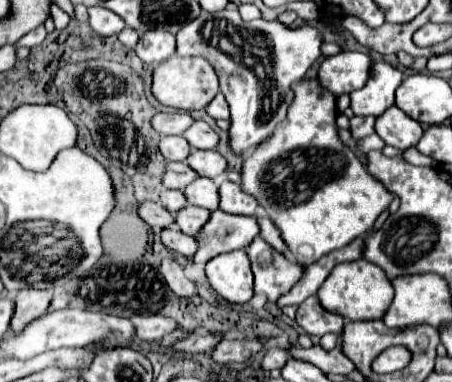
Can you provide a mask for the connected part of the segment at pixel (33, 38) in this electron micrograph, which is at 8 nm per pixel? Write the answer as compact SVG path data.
M40 25L40 27L36 27L34 31L30 31L30 33L26 33L20 41L18 41L18 47L36 47L36 45L40 45L42 41L46 39L46 29L44 29L44 25Z

